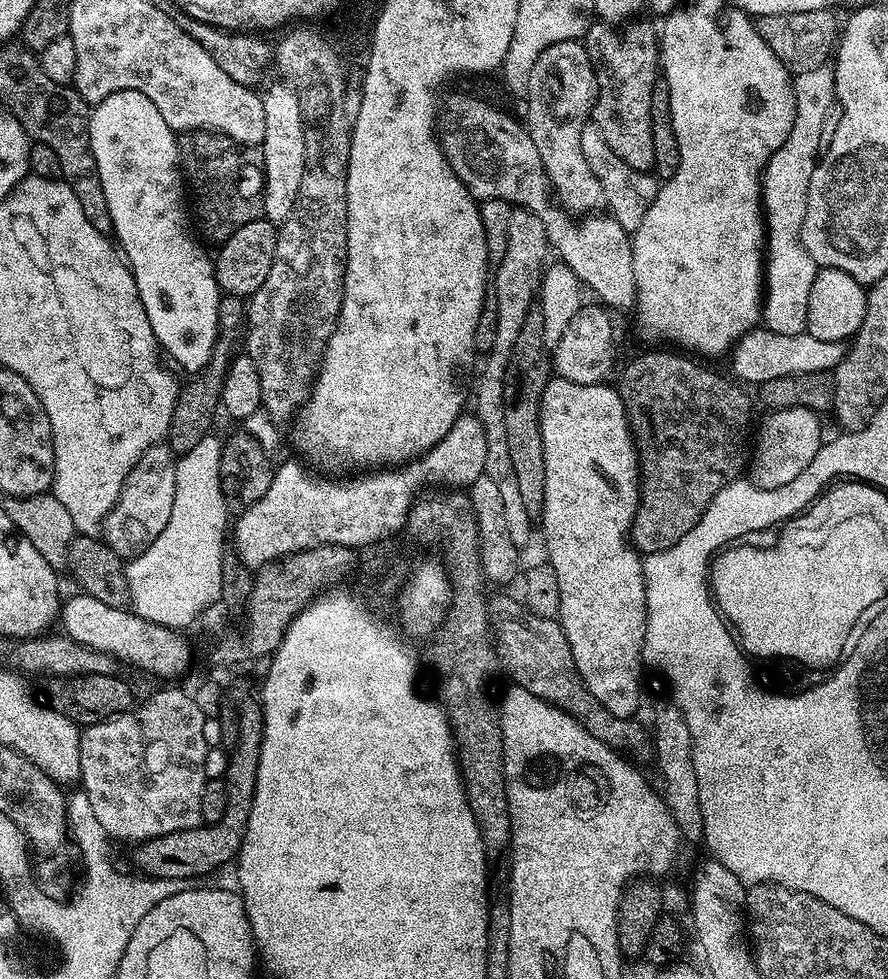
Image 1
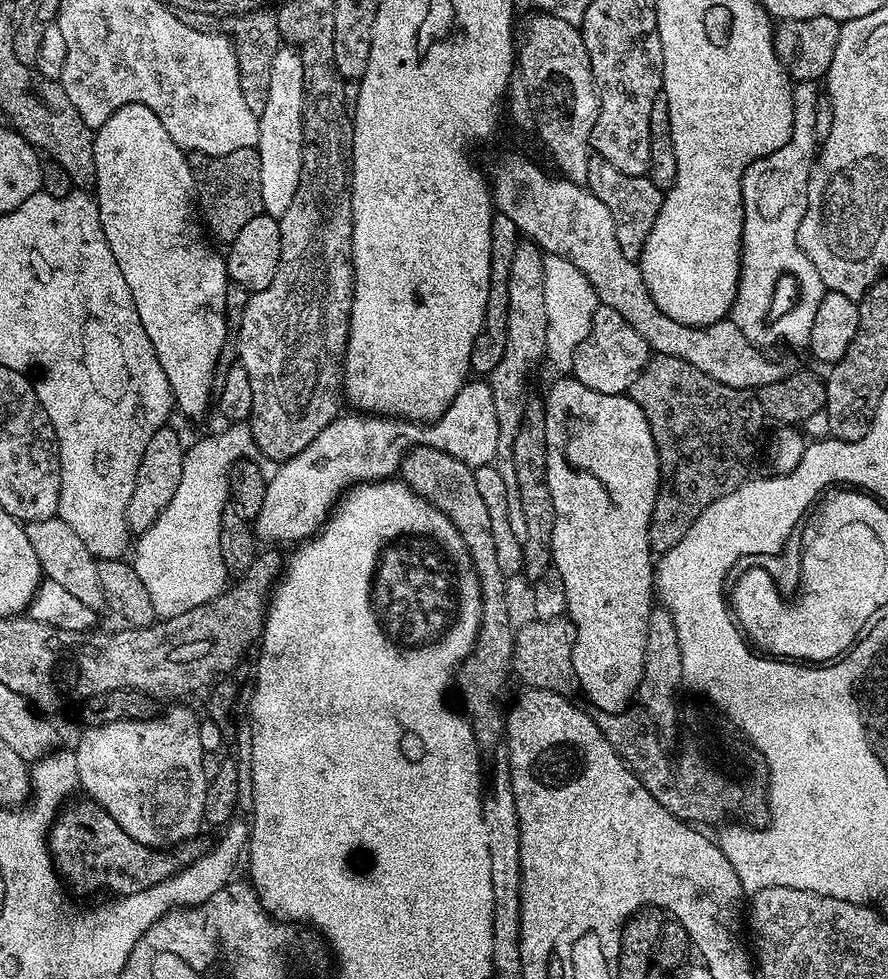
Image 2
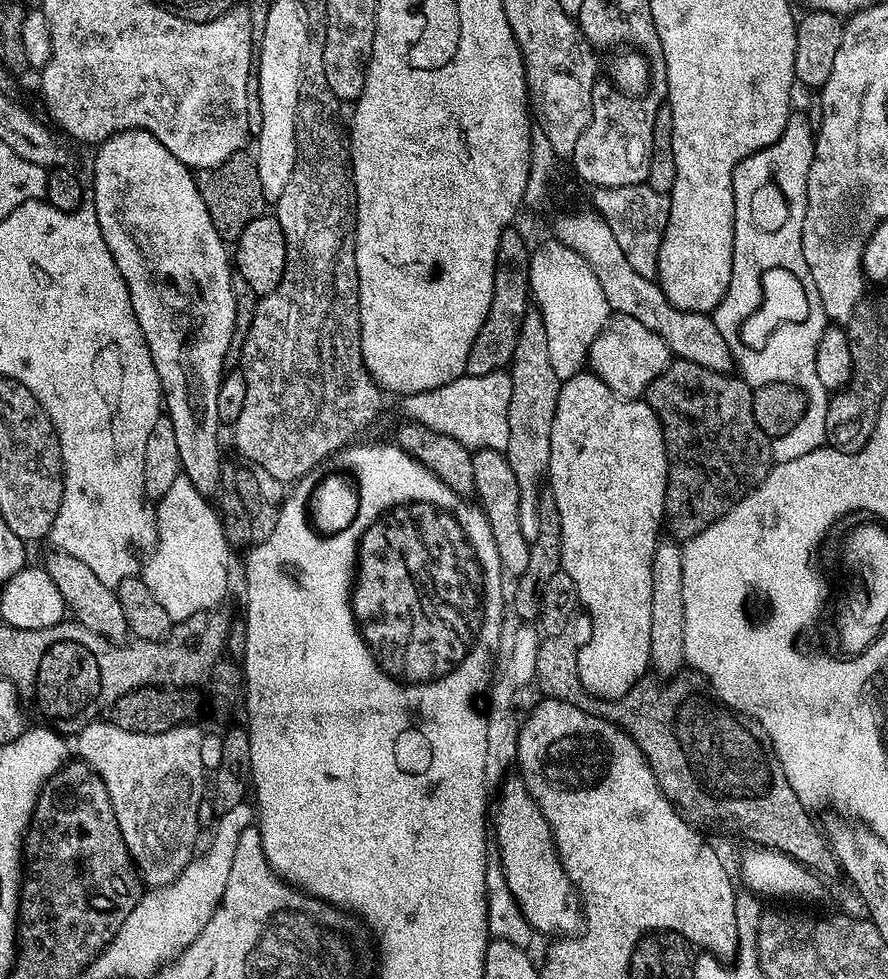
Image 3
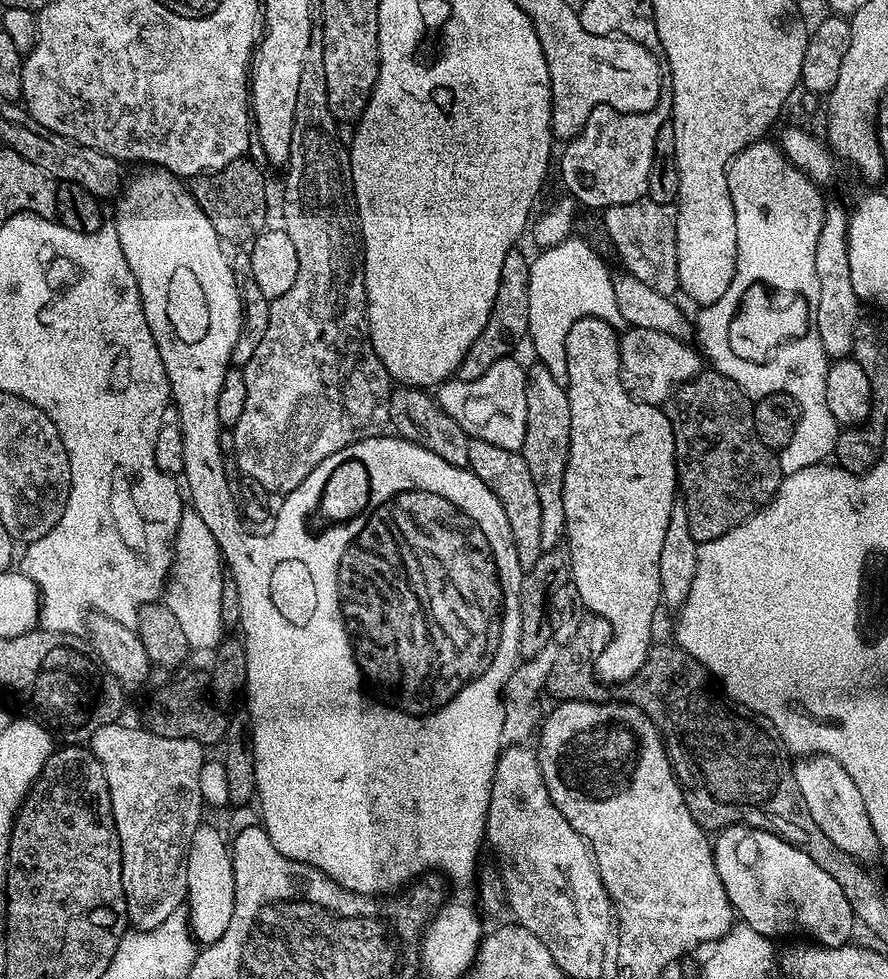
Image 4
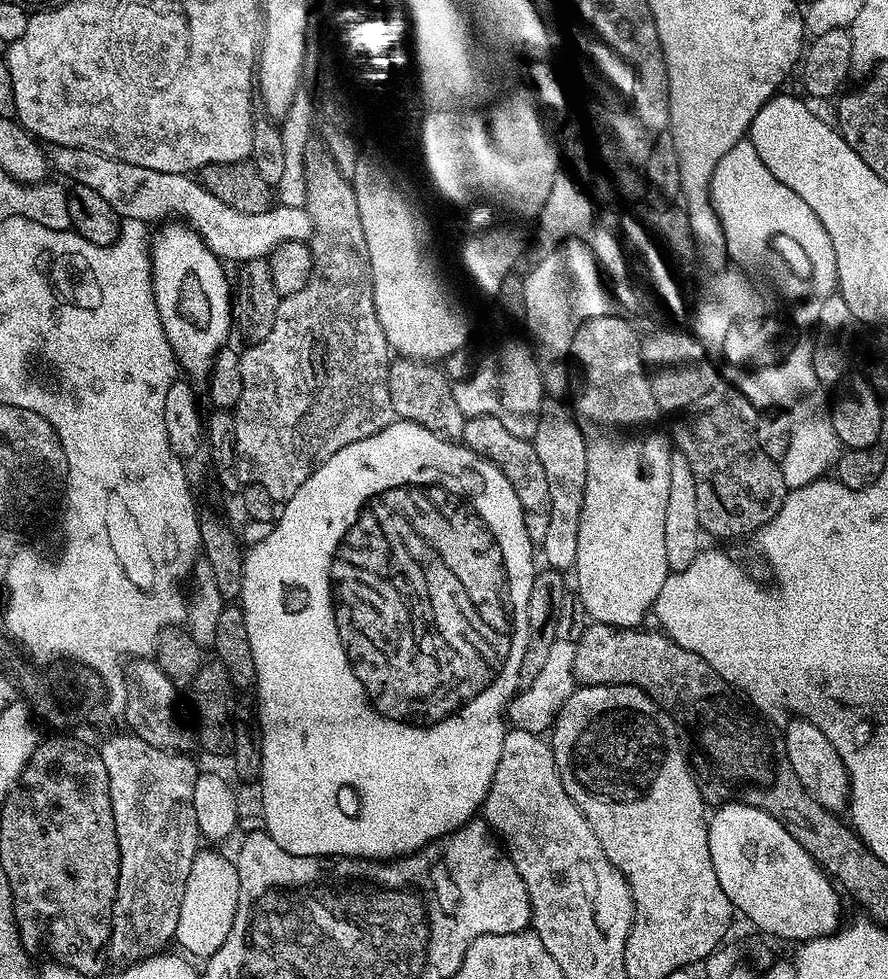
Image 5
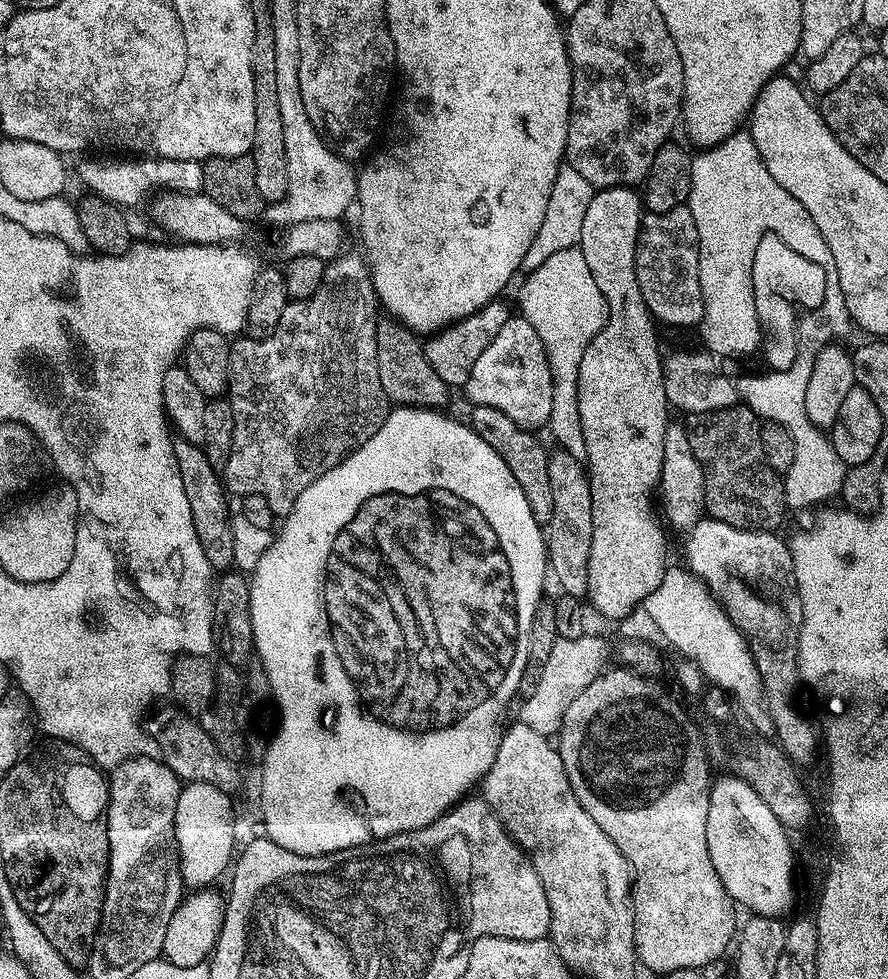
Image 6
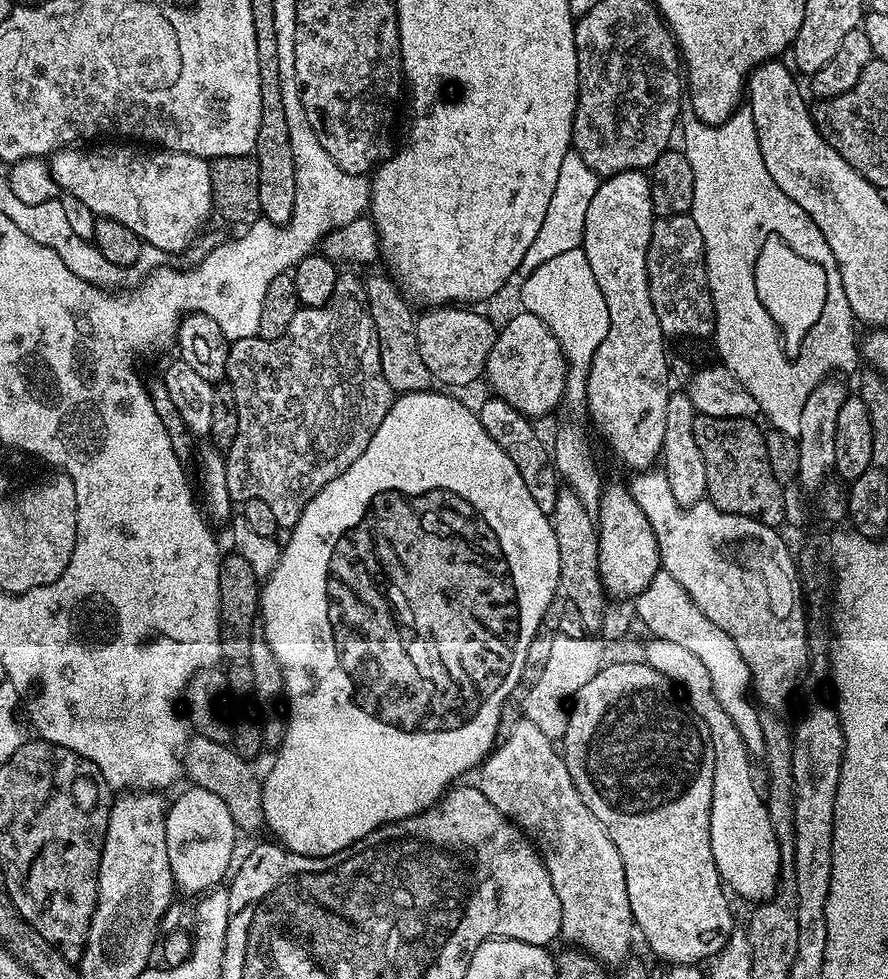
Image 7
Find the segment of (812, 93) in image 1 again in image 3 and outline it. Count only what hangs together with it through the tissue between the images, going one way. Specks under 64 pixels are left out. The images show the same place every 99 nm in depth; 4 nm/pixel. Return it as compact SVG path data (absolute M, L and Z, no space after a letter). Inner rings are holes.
M799 114L789 116L786 130L778 142L750 154L738 162L734 170L736 237L732 281L716 308L714 319L722 338L726 338L726 346L730 346L732 363L746 383L753 386L789 384L804 392L820 392L822 382L818 382L816 369L818 342L830 321L802 250L802 230L808 209L808 175L816 157L814 128L805 117L804 120Z

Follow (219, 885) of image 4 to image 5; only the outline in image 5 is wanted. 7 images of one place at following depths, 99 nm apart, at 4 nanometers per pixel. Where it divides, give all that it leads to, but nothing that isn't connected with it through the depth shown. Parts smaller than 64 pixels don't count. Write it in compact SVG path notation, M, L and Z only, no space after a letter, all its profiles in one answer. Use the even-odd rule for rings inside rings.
M199 849L190 866L190 875L186 878L186 889L182 898L182 907L179 911L178 926L176 927L175 941L187 952L187 955L201 960L213 956L222 946L230 930L233 928L234 914L238 904L238 874L235 864L222 856L219 851Z

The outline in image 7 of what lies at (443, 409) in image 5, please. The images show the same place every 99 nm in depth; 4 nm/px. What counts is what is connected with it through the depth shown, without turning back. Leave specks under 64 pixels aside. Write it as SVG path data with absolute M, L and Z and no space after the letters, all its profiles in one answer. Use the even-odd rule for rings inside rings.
M387 275L384 276L372 276L364 280L366 302L370 318L374 318L378 338L380 373L392 387L393 393L427 392L433 387L434 381L430 370L426 370L426 362L422 362L422 354L418 354L416 321L411 308L413 305L405 298L399 287Z

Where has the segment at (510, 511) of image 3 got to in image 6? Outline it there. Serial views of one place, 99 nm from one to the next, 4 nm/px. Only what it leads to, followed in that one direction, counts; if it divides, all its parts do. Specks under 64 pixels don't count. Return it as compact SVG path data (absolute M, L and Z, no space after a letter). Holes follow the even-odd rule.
M475 405L471 409L470 426L494 451L510 466L510 474L518 478L518 486L522 486L522 494L526 494L526 502L530 502L530 514L534 514L534 522L547 526L554 514L554 494L550 491L549 449L540 445L535 431L518 426L514 418L506 418L502 410L494 410L494 406Z

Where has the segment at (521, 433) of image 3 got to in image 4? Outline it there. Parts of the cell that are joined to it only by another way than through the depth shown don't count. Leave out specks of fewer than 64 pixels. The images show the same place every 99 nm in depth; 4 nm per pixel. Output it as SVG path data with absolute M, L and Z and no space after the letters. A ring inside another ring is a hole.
M543 366L529 367L528 385L526 386L526 438L522 455L526 466L530 466L530 474L534 477L534 486L538 486L538 502L542 502L542 546L545 548L561 547L565 539L564 527L566 514L562 506L562 482L566 470L566 458L570 446L570 402L567 387L556 380Z

